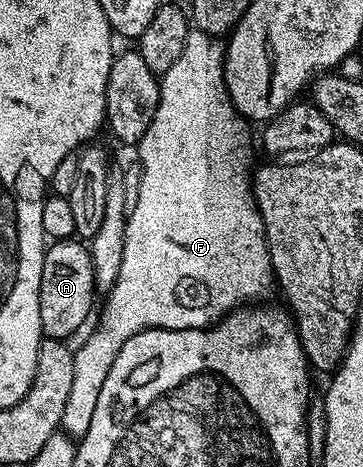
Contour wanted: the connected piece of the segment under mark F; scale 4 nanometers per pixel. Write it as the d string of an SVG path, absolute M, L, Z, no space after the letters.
M190 31L183 54L179 54L175 66L160 77L160 82L161 97L155 118L151 118L147 134L143 134L141 143L135 148L141 166L139 202L128 209L118 280L104 297L105 309L97 329L85 340L86 346L93 348L101 360L78 358L75 362L71 394L61 419L65 426L84 426L91 422L97 391L103 386L103 378L107 378L107 370L111 370L111 361L119 350L123 350L127 338L135 338L135 334L148 328L207 328L246 302L260 301L257 299L275 284L269 248L265 244L263 218L253 197L247 121L234 108L229 91L225 89L222 41L205 32Z

